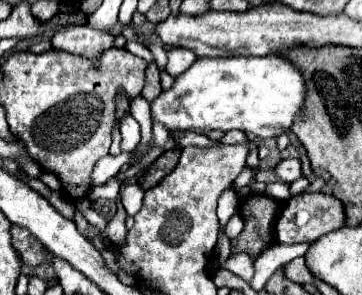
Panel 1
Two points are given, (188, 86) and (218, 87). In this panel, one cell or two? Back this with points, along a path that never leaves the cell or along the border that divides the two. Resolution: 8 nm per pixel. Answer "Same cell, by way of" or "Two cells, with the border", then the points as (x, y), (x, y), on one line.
Same cell, by way of (203, 85)

